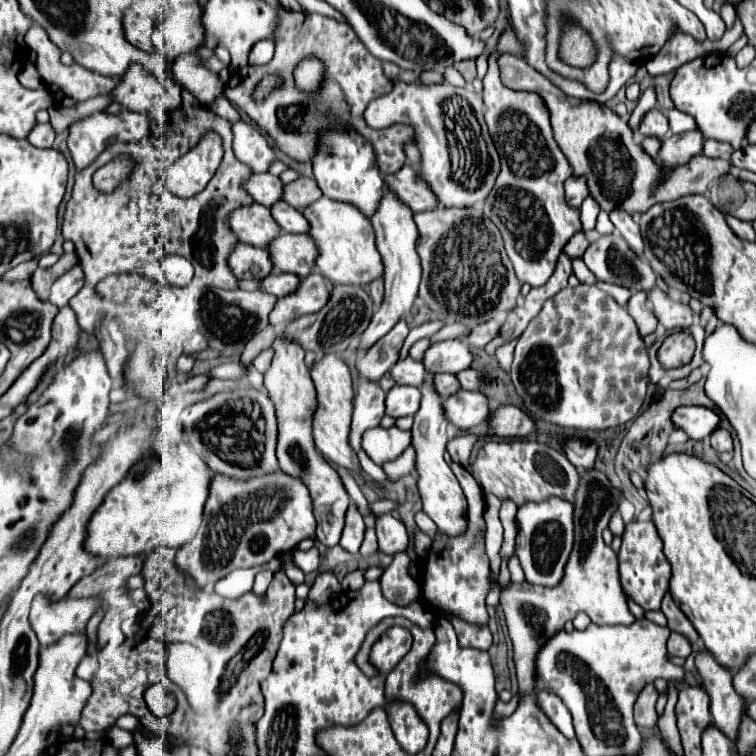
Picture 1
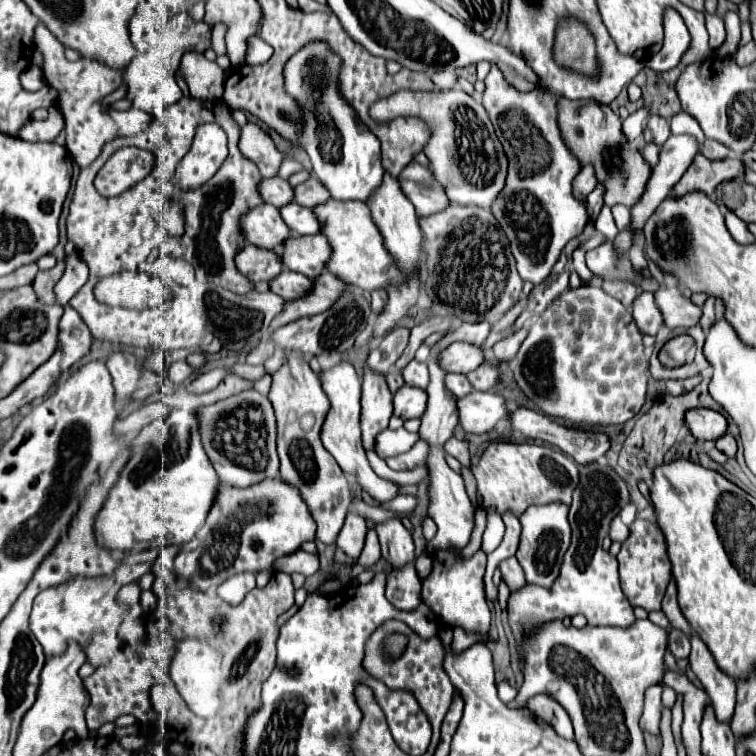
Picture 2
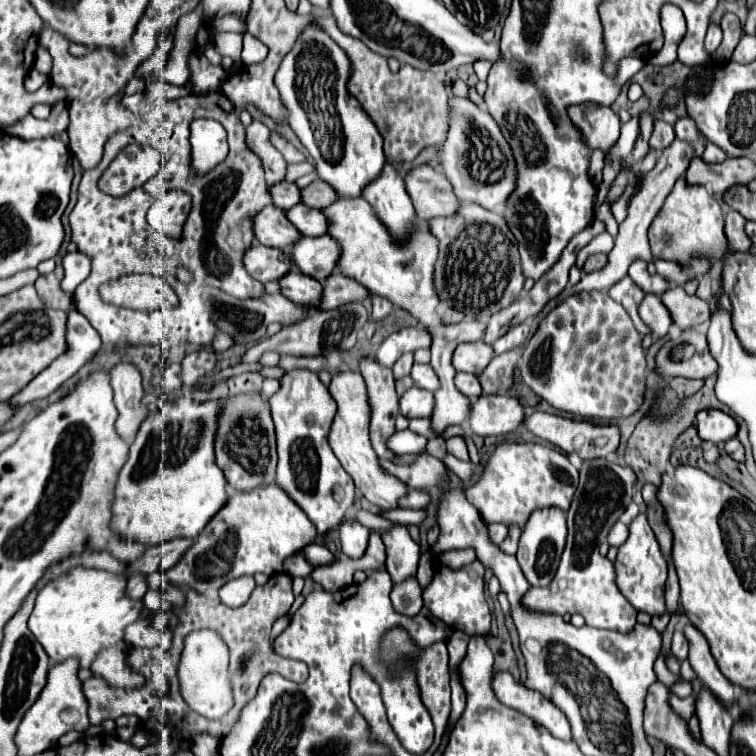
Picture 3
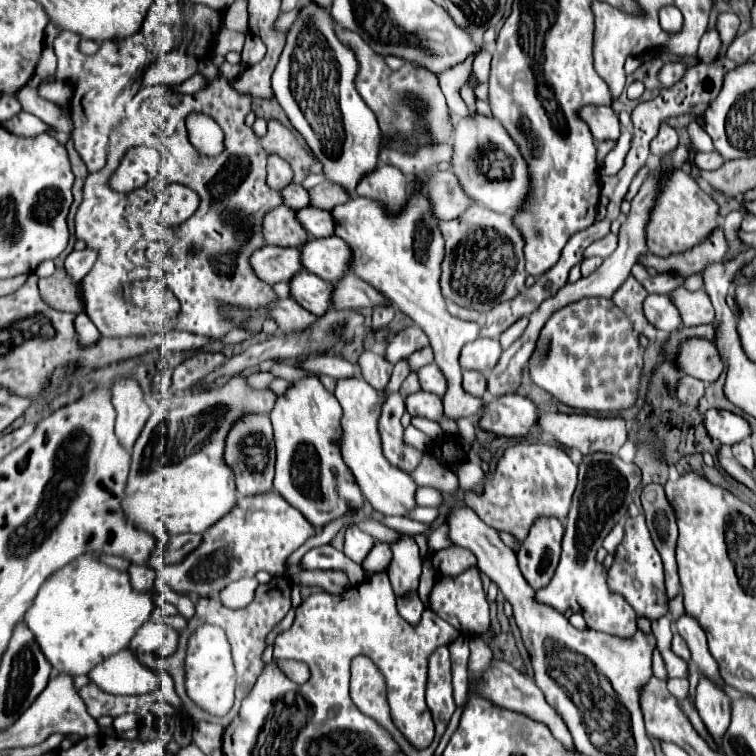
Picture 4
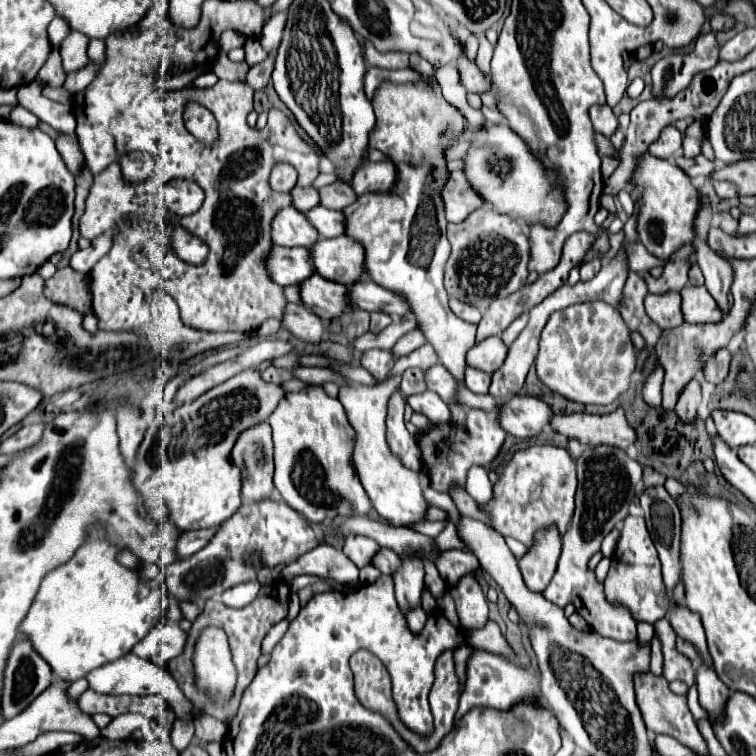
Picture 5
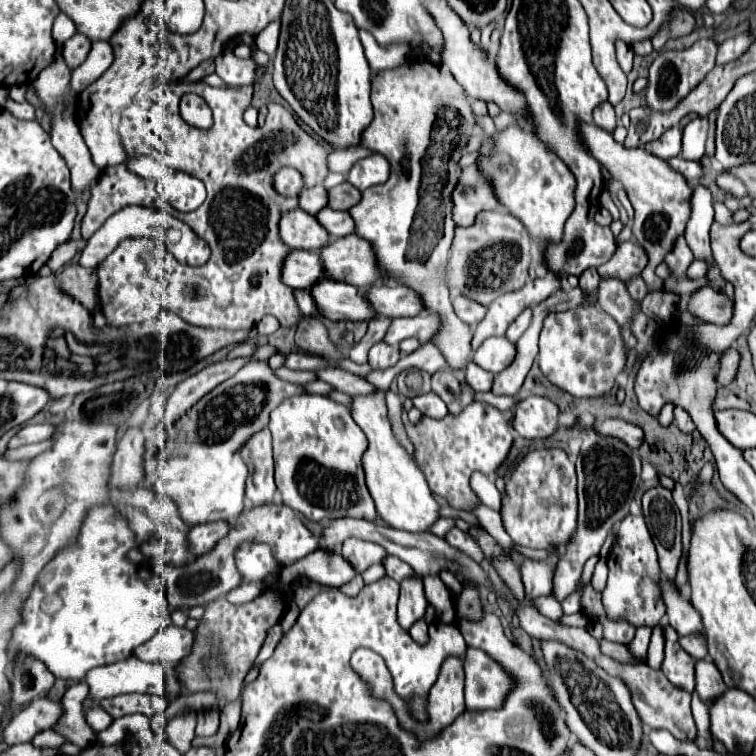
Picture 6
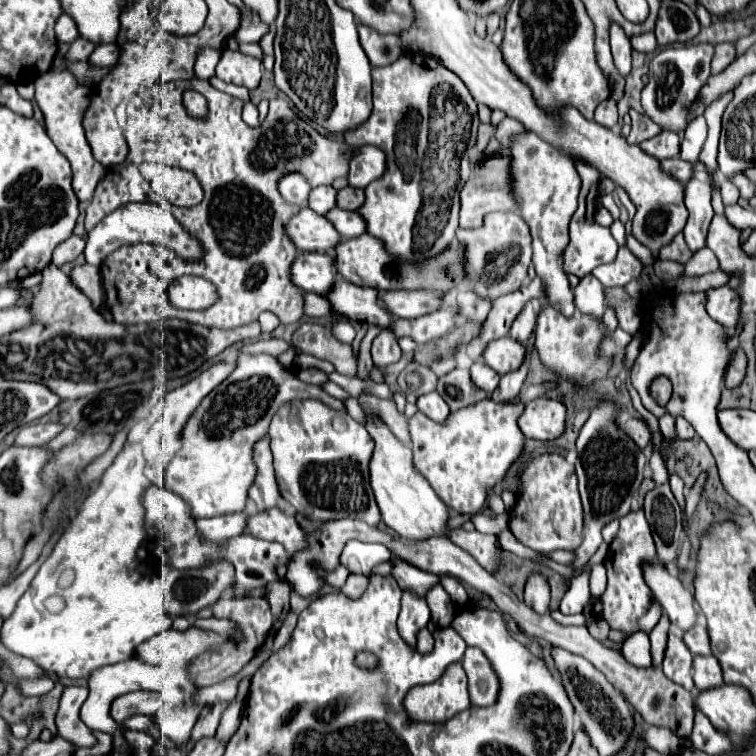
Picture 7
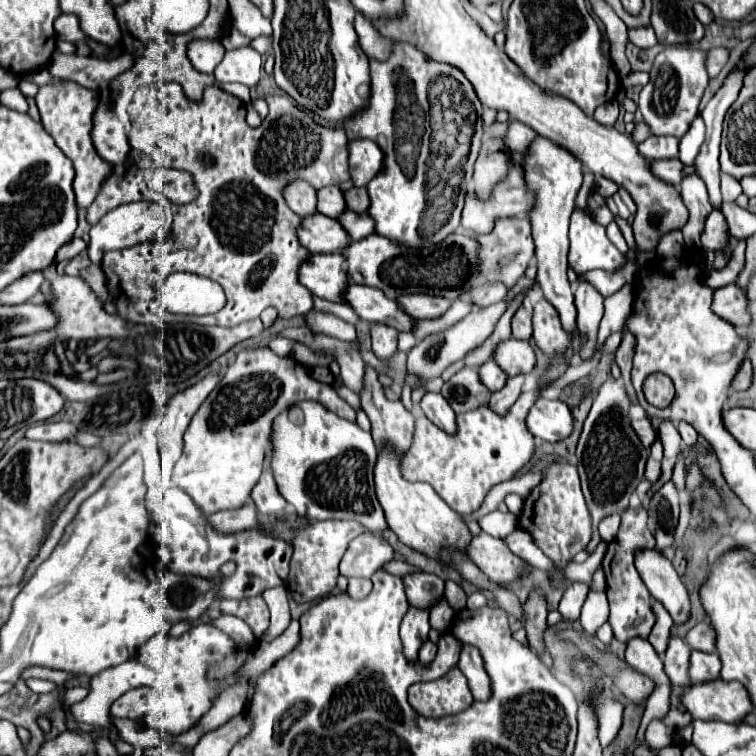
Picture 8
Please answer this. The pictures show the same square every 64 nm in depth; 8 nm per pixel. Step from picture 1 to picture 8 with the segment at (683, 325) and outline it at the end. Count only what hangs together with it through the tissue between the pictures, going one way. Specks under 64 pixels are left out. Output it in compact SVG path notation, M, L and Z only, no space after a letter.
M728 284L728 286L714 290L710 308L718 318L730 322L738 330L744 330L750 324L750 316L746 310L748 308L746 292L738 288L736 284Z

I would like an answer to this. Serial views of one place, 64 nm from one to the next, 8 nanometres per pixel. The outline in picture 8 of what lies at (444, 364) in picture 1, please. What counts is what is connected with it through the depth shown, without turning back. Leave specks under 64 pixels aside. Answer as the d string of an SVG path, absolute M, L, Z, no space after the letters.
M510 338L500 342L494 348L492 360L506 372L506 374L530 374L534 368L534 350L528 342Z

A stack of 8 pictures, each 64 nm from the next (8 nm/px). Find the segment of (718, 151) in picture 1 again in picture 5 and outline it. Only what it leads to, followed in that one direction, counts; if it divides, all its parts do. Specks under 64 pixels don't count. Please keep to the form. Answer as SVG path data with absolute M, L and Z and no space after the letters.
M698 154L696 158L684 158L684 156L680 156L680 158L676 158L676 164L690 176L691 182L694 187L700 190L705 180L712 172L714 172L714 168L716 168L716 164L714 164L714 160L708 160L708 158L704 158L702 154Z

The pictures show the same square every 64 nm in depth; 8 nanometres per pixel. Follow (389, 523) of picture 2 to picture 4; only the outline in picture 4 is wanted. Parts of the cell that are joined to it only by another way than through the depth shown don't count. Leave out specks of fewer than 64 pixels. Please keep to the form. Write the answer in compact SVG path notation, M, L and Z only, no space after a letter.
M400 534L396 542L390 544L392 560L388 566L388 576L396 594L404 594L418 588L422 558L418 554L418 544L410 534Z

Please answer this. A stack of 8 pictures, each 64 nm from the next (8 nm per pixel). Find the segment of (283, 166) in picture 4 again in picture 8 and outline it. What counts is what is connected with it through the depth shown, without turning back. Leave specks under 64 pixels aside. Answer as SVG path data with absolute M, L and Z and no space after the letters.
M292 180L284 186L284 200L298 216L314 214L314 194L316 190L306 180Z

